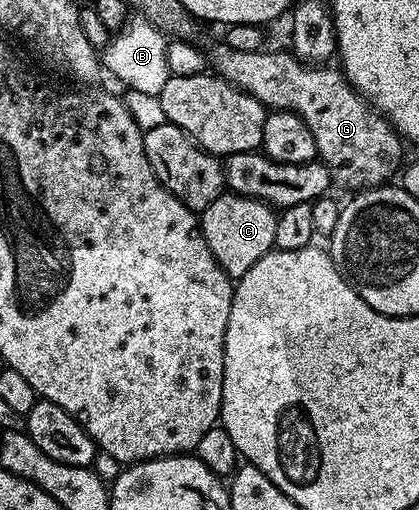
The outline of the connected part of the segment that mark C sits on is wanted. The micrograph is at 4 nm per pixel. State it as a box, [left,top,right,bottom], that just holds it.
[199,193,277,279]

